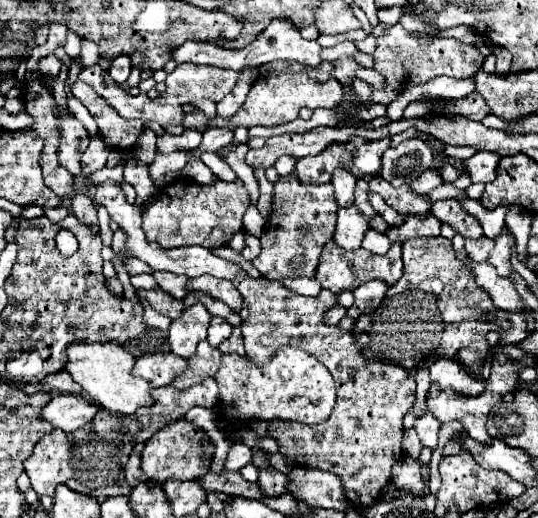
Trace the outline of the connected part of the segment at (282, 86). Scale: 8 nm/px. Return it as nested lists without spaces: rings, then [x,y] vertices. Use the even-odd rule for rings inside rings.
[[[282,73],[280,75],[264,76],[252,85],[246,103],[242,105],[242,109],[230,119],[230,121],[222,121],[222,117],[214,117],[214,127],[228,127],[228,129],[236,129],[240,125],[244,127],[252,127],[252,125],[264,125],[264,127],[272,127],[272,125],[282,125],[288,121],[294,121],[298,117],[298,111],[302,107],[308,109],[318,109],[318,107],[338,107],[344,99],[344,89],[338,81],[318,82],[311,79],[305,73]]]

